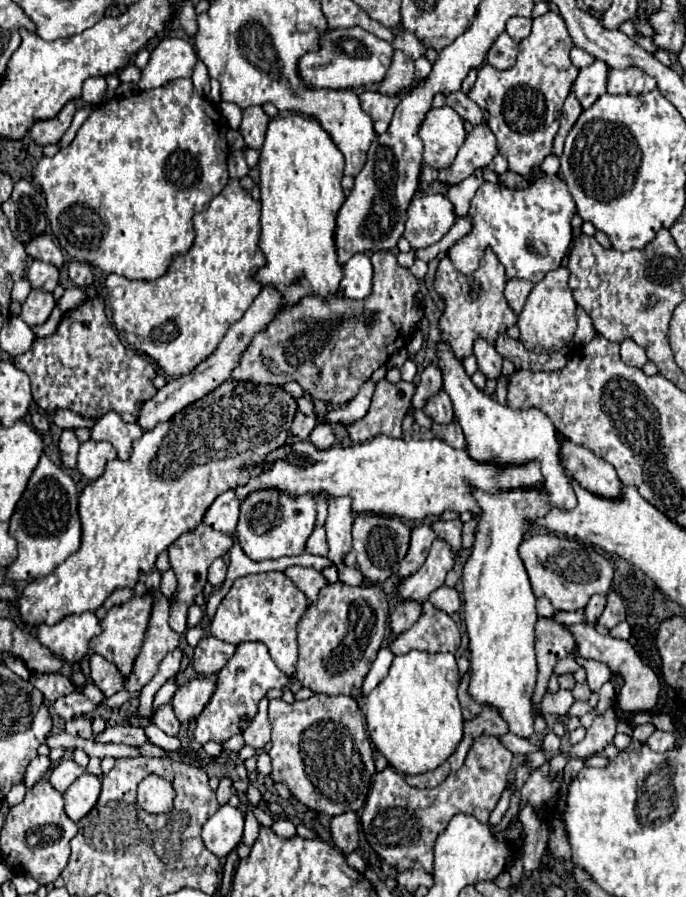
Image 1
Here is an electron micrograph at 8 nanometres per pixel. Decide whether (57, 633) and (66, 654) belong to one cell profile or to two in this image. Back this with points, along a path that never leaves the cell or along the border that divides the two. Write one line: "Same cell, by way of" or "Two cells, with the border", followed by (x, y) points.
Same cell, by way of (68, 643)

